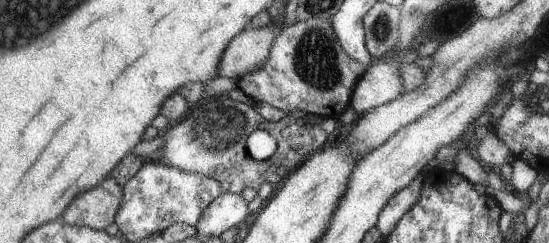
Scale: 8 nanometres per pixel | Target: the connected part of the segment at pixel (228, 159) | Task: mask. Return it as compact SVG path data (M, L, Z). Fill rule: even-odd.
M227 94L209 96L192 106L186 120L169 128L161 146L162 154L158 158L181 171L211 176L222 185L223 192L226 193L241 195L245 188L257 191L264 183L270 183L277 190L296 167L318 150L322 150L328 140L329 134L320 125L306 120L288 113L272 124L255 107L233 101ZM255 130L265 130L277 140L276 152L268 160L257 161L248 154L246 139Z

